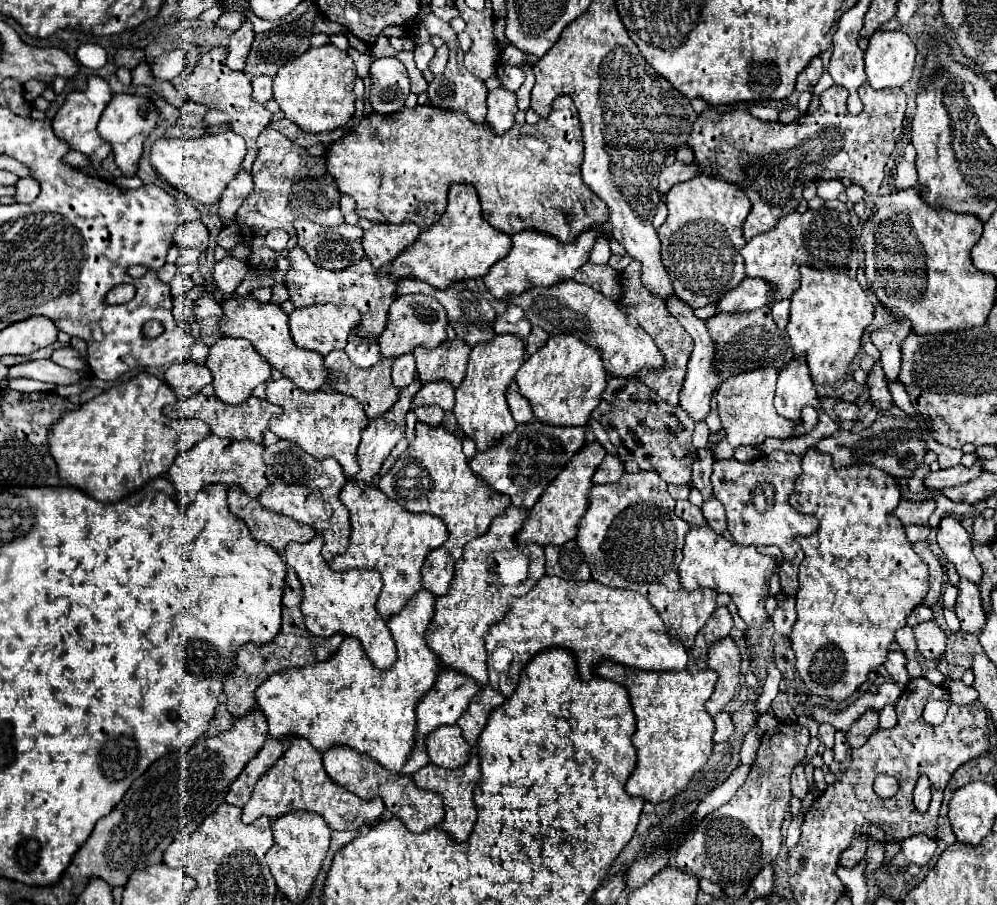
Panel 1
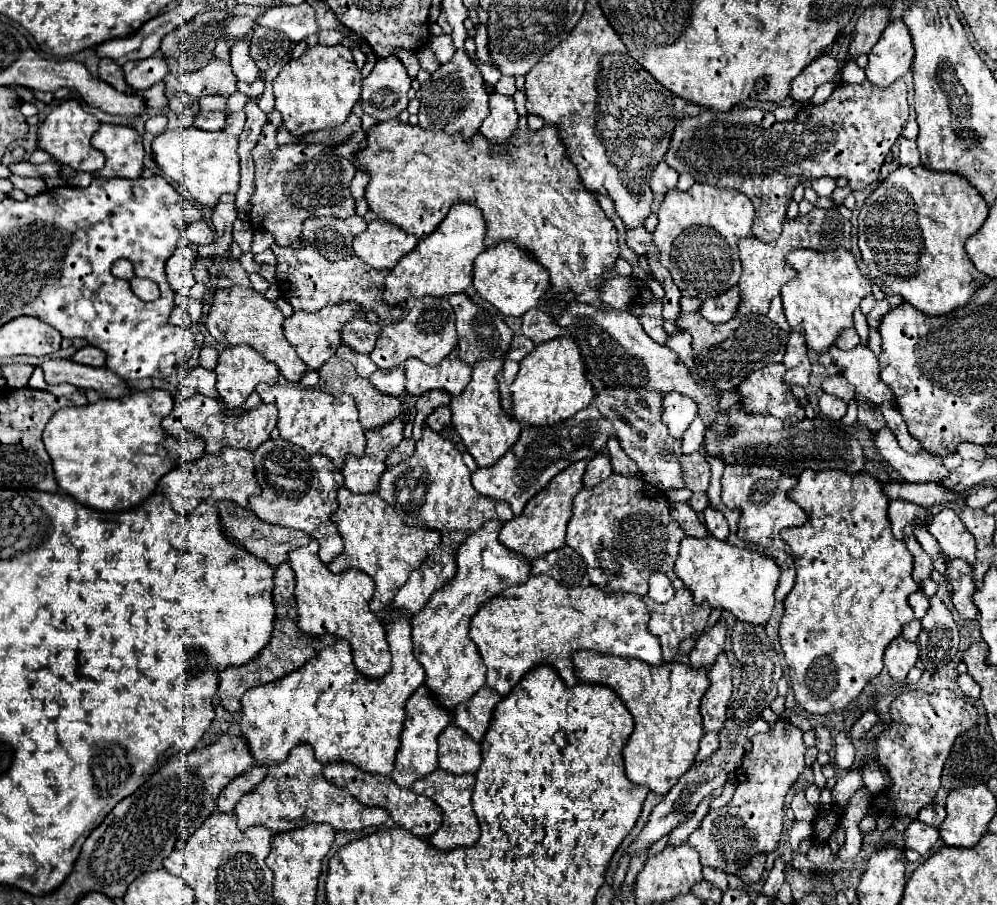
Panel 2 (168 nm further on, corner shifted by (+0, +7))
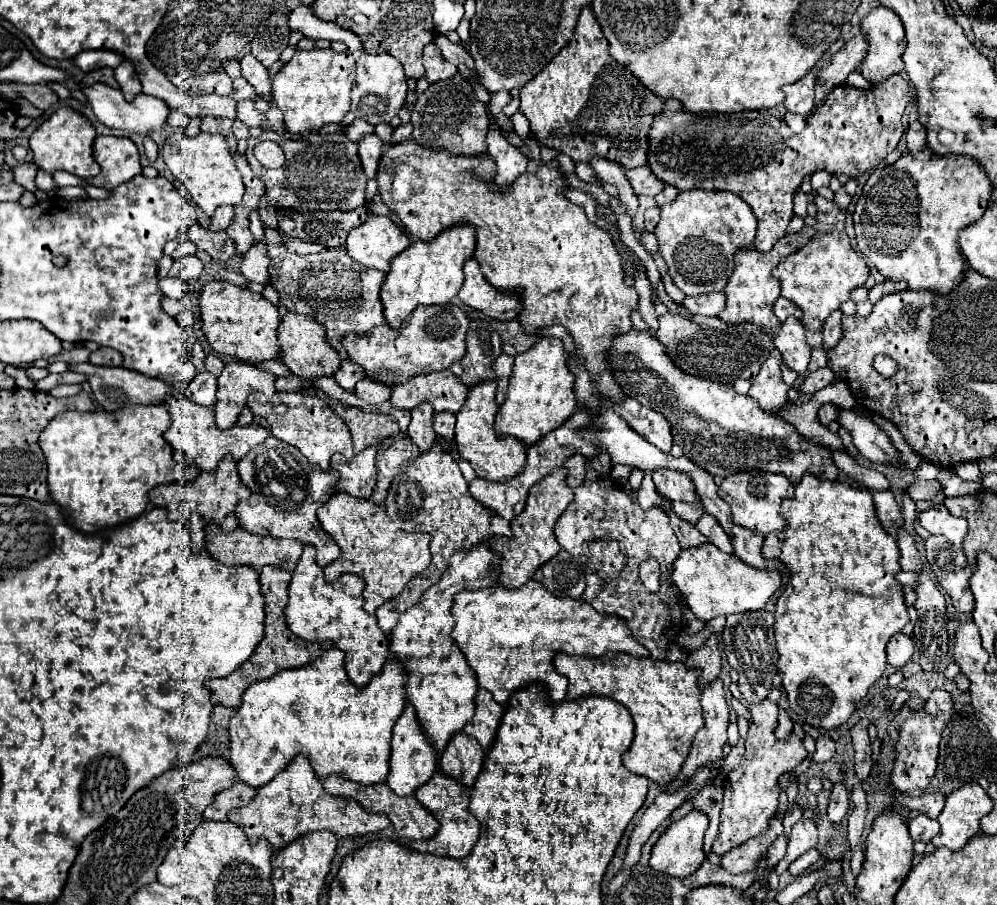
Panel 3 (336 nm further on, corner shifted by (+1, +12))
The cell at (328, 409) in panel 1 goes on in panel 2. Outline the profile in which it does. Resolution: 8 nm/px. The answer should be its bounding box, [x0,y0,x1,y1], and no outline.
[258,385,366,469]

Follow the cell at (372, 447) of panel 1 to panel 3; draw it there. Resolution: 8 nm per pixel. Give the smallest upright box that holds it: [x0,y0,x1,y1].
[329,448,377,498]

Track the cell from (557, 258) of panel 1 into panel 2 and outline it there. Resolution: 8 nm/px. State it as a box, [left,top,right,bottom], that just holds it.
[474,241,550,317]

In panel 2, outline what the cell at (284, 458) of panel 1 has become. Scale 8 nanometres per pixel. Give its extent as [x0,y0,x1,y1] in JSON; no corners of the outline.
[250,439,344,563]

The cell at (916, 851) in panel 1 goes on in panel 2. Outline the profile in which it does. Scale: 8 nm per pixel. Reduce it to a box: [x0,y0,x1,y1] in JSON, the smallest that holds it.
[904,819,940,855]

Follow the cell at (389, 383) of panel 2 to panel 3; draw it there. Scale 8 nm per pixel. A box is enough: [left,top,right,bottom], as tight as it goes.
[355,378,391,406]

